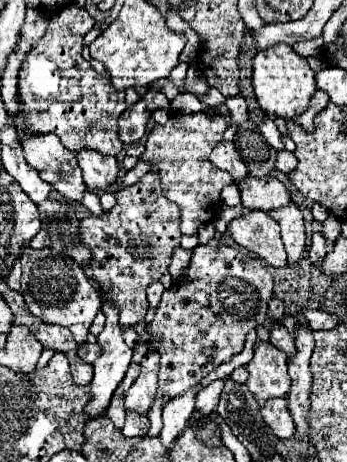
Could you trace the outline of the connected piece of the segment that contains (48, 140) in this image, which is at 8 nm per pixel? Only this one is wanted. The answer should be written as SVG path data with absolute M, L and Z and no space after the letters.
M25 135L21 147L27 163L41 175L45 183L49 183L67 201L81 203L83 193L87 191L81 177L81 167L77 165L75 155L63 147L57 135Z

